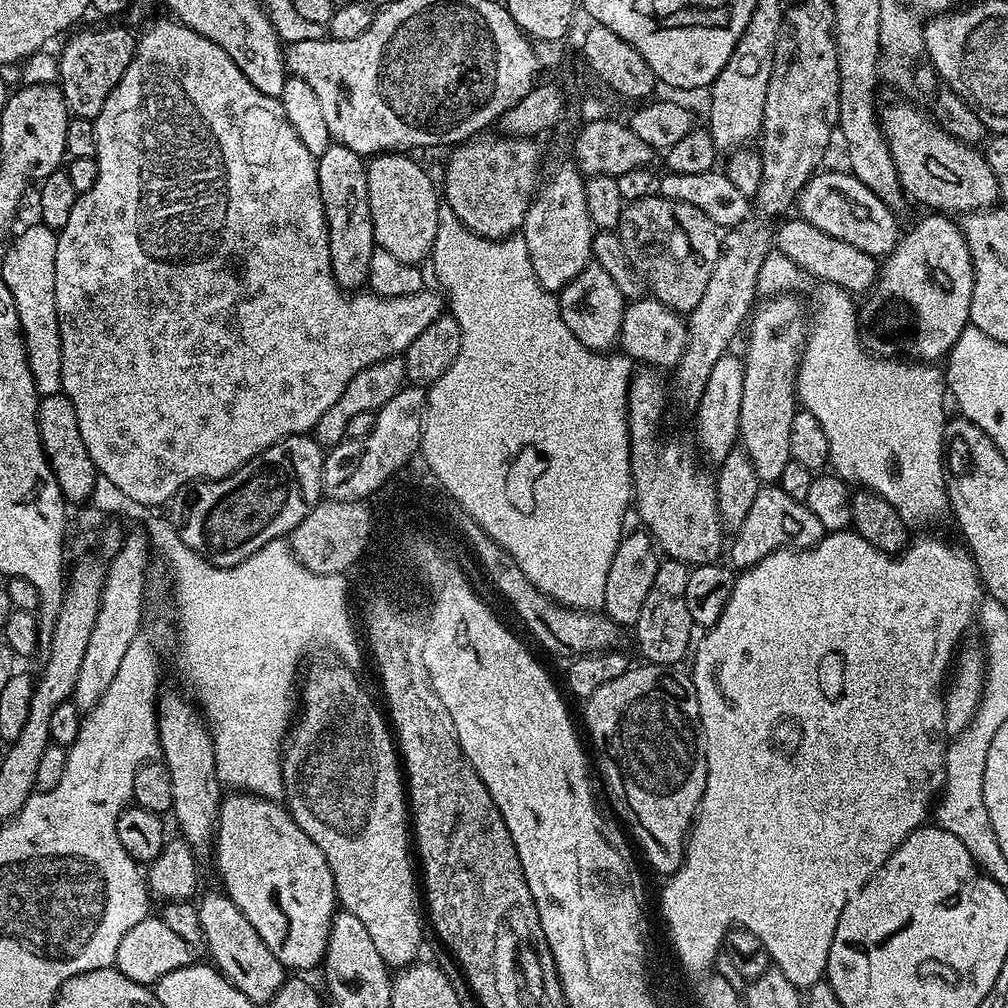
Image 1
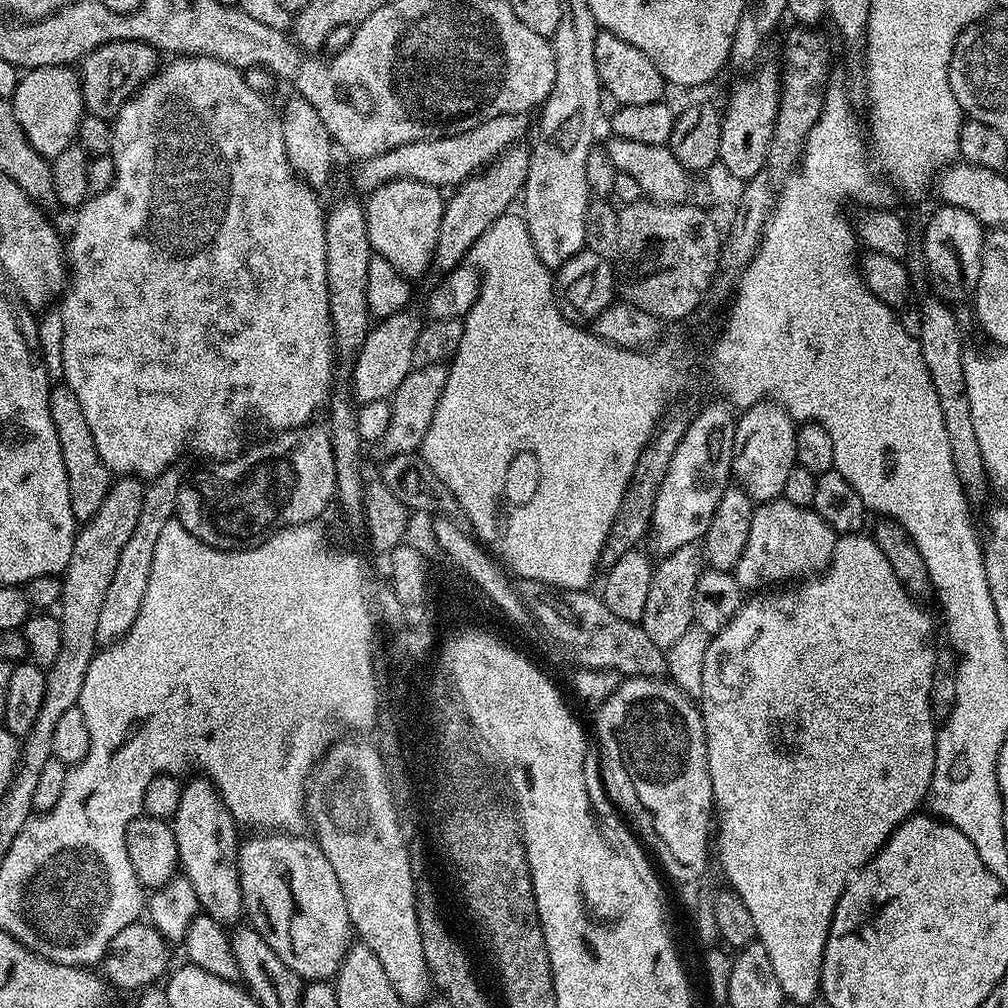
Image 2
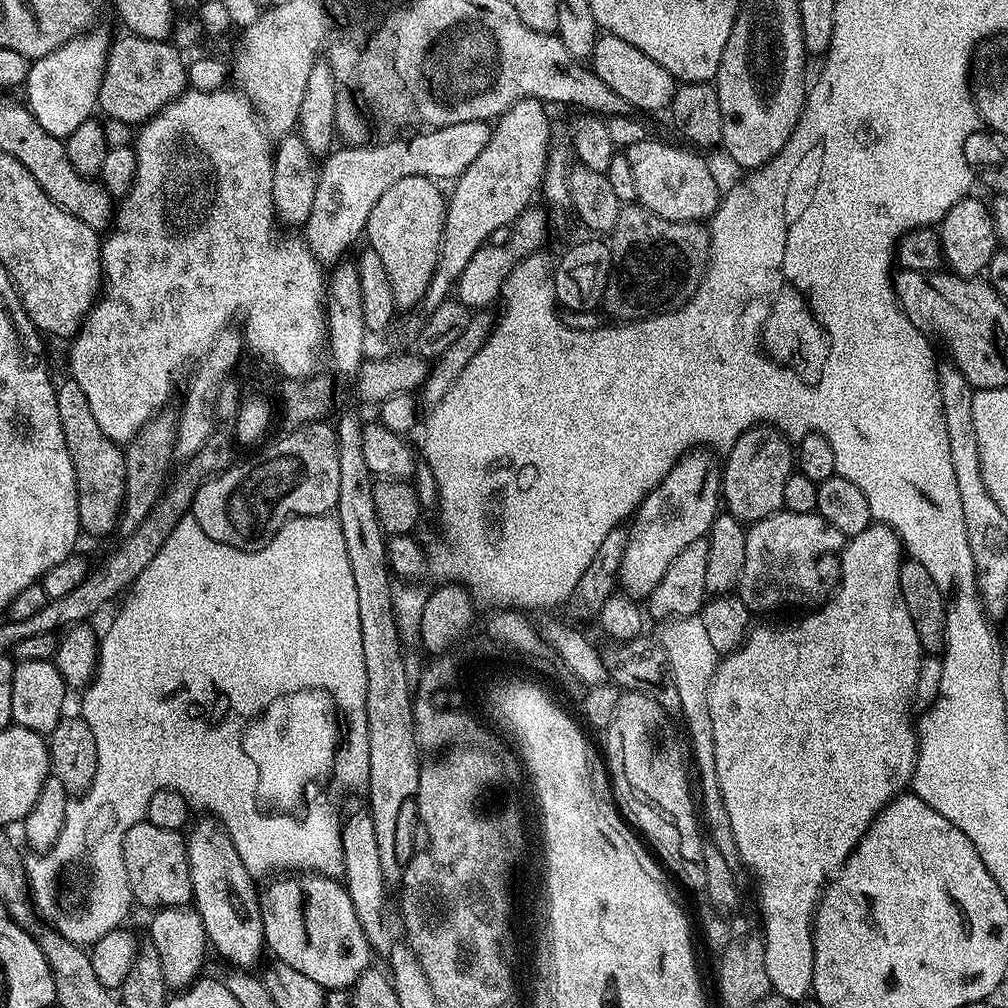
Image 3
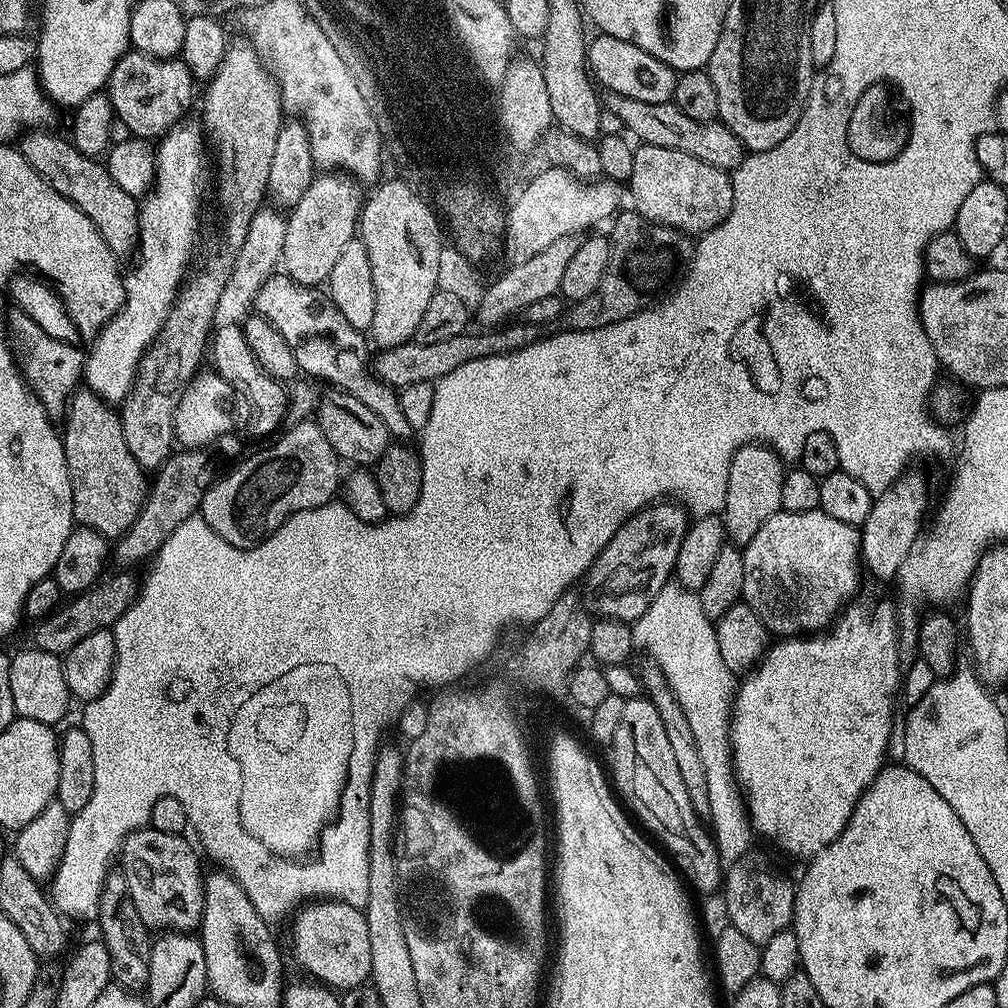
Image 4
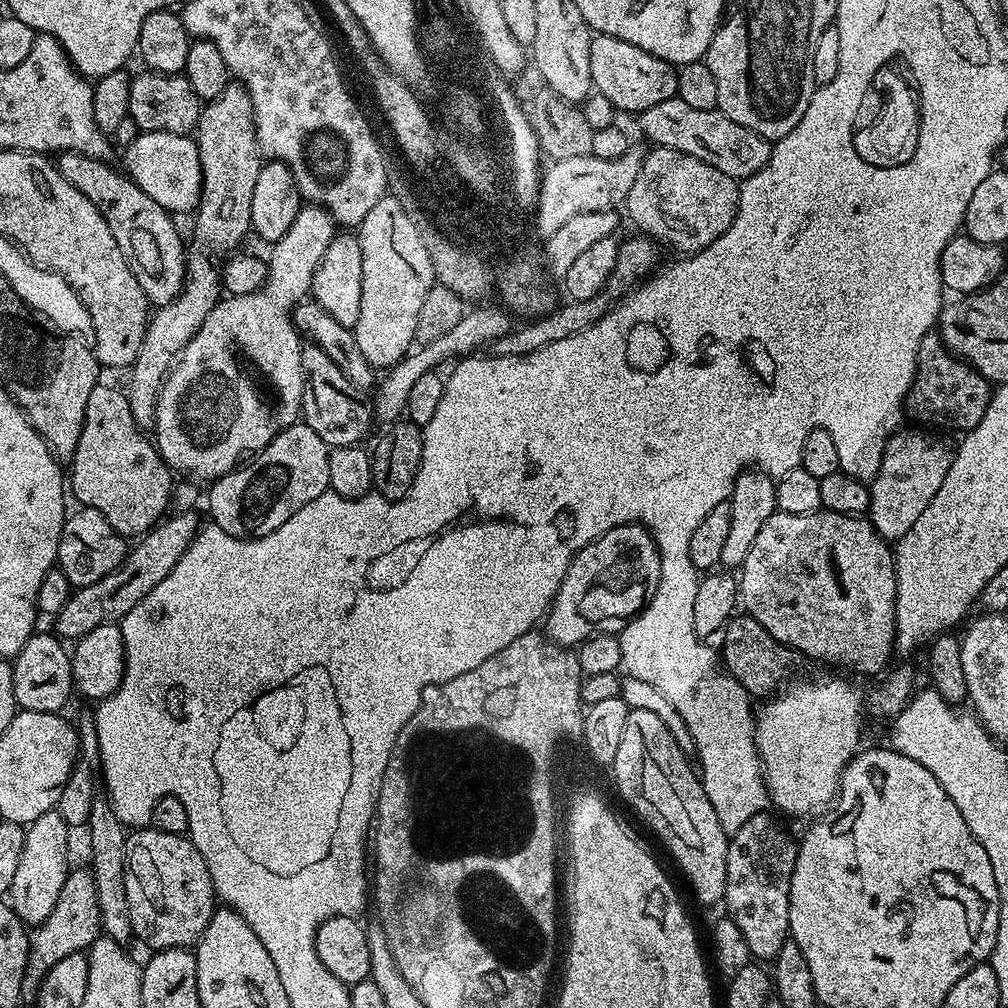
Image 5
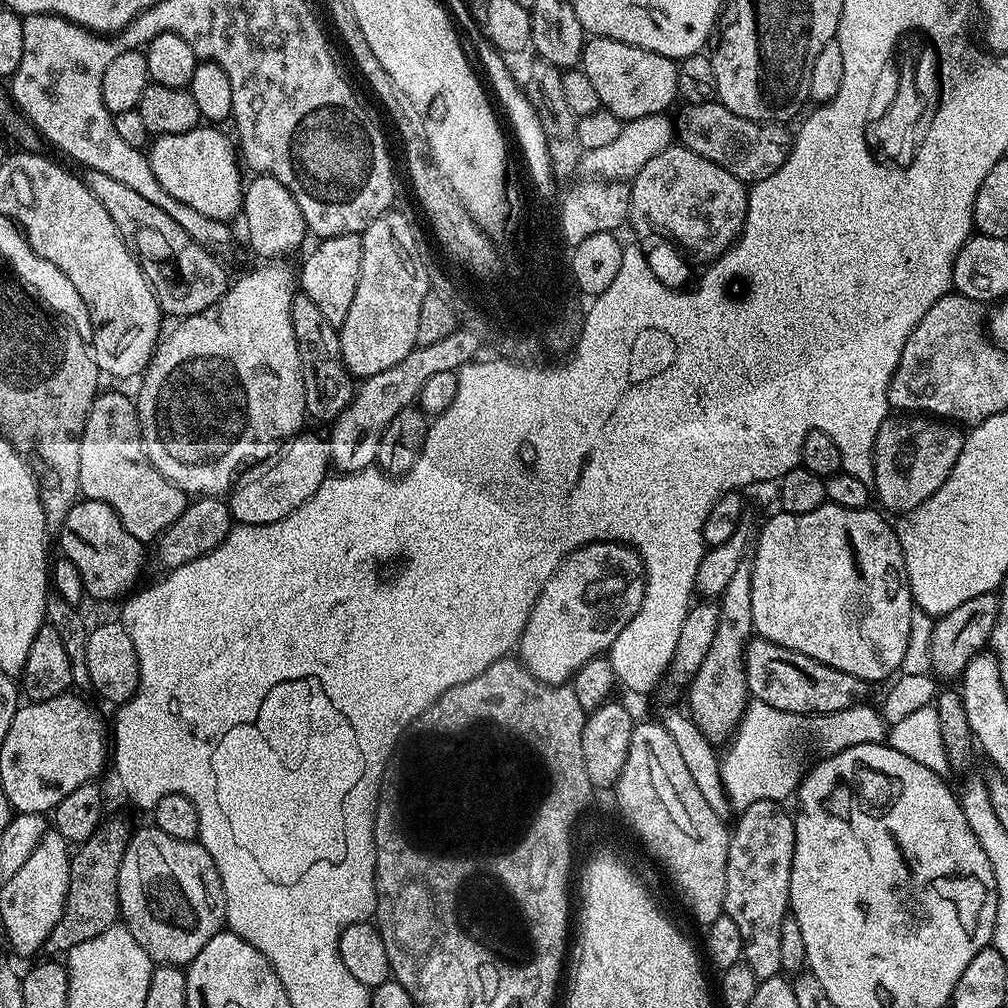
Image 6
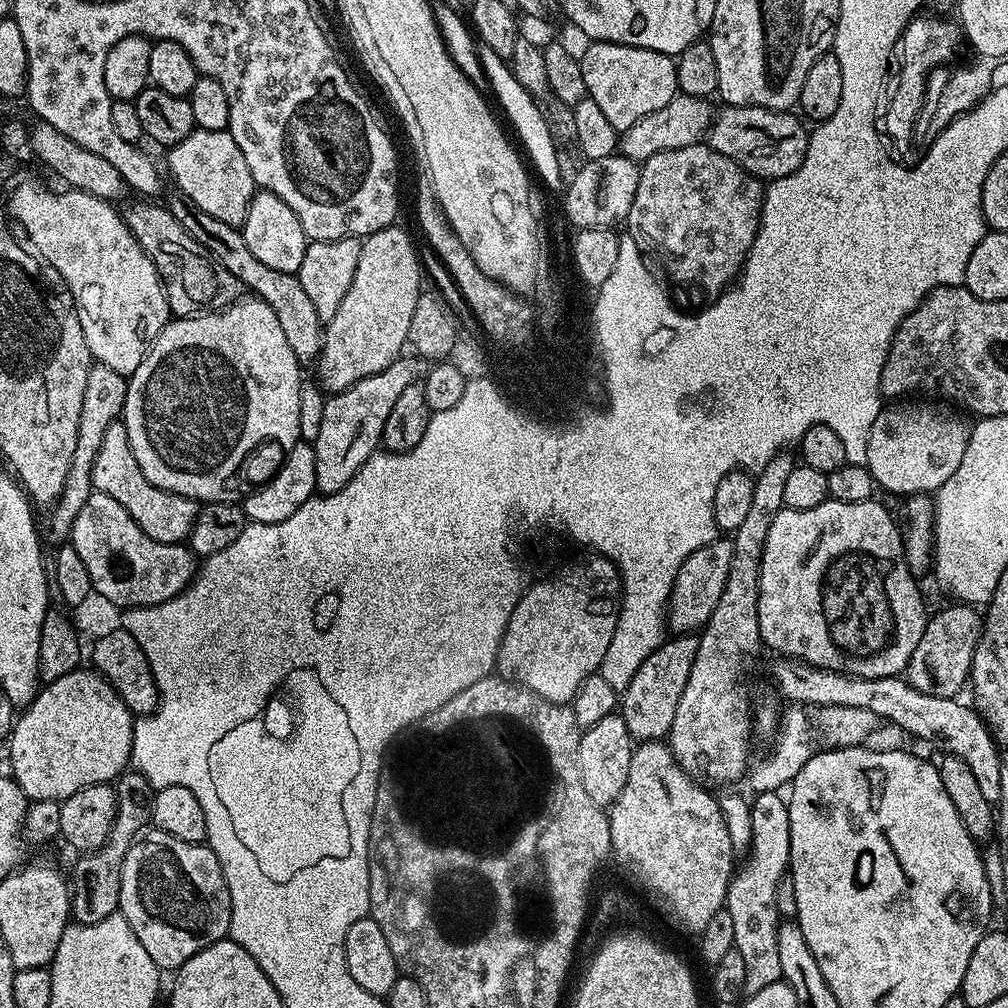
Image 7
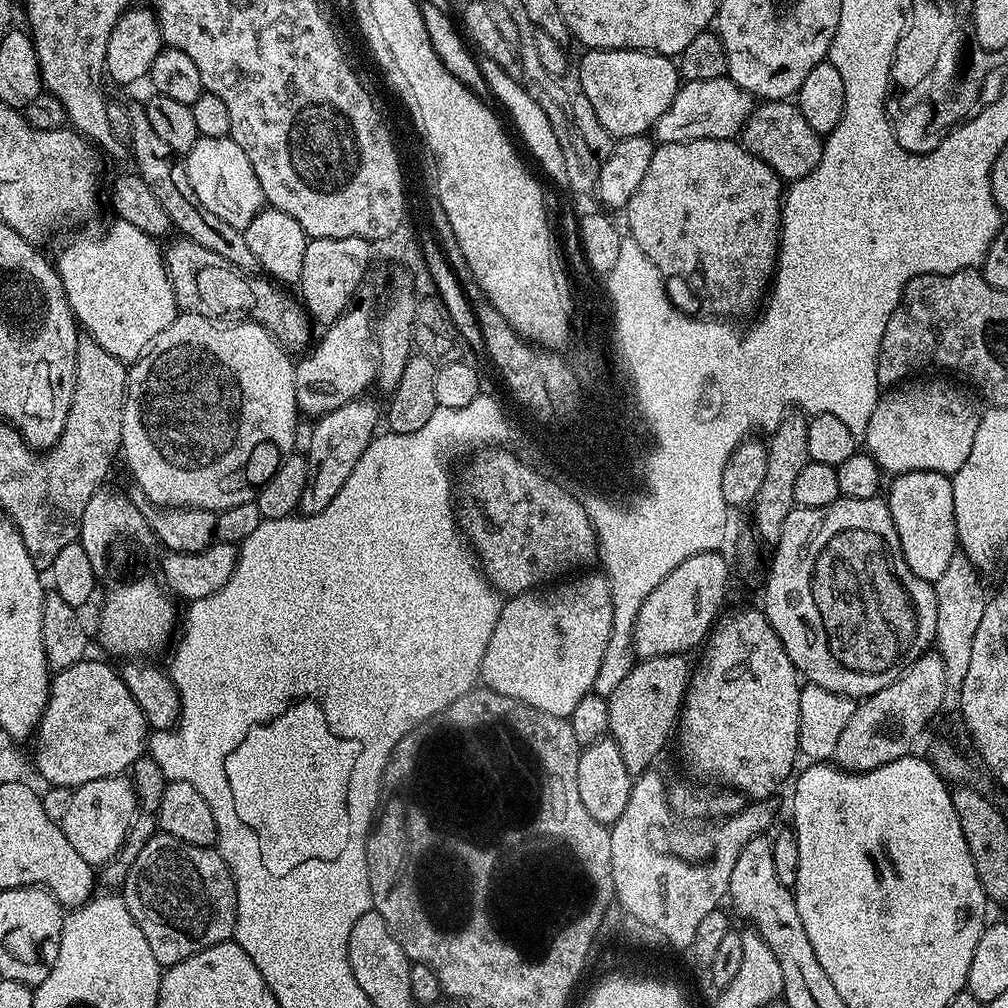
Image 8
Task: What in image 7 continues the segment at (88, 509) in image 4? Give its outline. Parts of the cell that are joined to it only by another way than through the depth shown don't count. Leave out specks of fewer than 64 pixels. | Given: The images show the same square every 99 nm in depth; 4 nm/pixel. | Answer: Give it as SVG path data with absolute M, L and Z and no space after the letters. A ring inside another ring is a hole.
M123 422L112 423L106 434L102 434L102 444L98 446L98 454L92 463L92 487L115 498L126 509L126 514L142 526L145 534L154 538L154 542L185 543L201 510L197 501L162 490L144 477L134 458L134 450L130 450L130 437Z

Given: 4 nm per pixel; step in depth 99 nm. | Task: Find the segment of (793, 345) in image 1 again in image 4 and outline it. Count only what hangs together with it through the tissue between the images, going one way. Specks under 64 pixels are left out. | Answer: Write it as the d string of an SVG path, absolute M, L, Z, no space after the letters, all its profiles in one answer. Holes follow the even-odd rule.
M763 442L743 444L732 456L722 519L727 539L733 545L743 546L750 543L754 534L758 534L762 522L781 511L782 478L785 471L785 461Z

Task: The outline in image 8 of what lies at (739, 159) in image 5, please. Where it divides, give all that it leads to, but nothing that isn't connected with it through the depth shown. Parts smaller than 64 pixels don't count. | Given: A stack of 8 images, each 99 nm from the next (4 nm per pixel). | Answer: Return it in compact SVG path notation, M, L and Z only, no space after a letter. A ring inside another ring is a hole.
M766 100L757 103L750 118L744 123L738 140L747 152L771 166L784 182L801 180L803 176L813 172L819 166L824 153L821 133L810 130L799 107L788 100Z

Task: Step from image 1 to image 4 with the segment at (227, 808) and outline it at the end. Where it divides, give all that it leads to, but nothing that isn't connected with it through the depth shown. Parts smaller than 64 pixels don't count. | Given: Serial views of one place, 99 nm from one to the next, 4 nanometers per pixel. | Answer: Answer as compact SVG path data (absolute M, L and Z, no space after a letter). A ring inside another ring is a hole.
M327 898L305 903L300 910L292 924L292 952L309 972L305 973L333 990L361 987L372 974L367 915L354 906Z

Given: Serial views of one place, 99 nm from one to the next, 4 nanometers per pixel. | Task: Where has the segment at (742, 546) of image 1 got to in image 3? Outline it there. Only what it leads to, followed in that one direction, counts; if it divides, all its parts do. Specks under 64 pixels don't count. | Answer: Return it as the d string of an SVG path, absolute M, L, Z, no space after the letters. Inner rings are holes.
M781 510L755 521L747 529L747 534L746 562L740 575L738 595L749 613L756 614L763 608L800 608L803 604L819 606L832 595L840 578L840 556L837 553L843 549L846 537L819 514Z

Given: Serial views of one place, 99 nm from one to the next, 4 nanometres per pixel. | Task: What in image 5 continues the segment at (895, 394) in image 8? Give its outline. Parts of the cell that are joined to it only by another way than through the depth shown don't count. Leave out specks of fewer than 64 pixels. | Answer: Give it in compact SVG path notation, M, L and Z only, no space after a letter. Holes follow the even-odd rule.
M904 431L889 436L878 474L870 482L872 497L867 515L876 533L889 542L901 540L906 530L914 526L918 514L930 506L930 498L942 490L942 481L946 479L946 474L950 474L954 455L953 449L948 449L947 442L936 436Z

